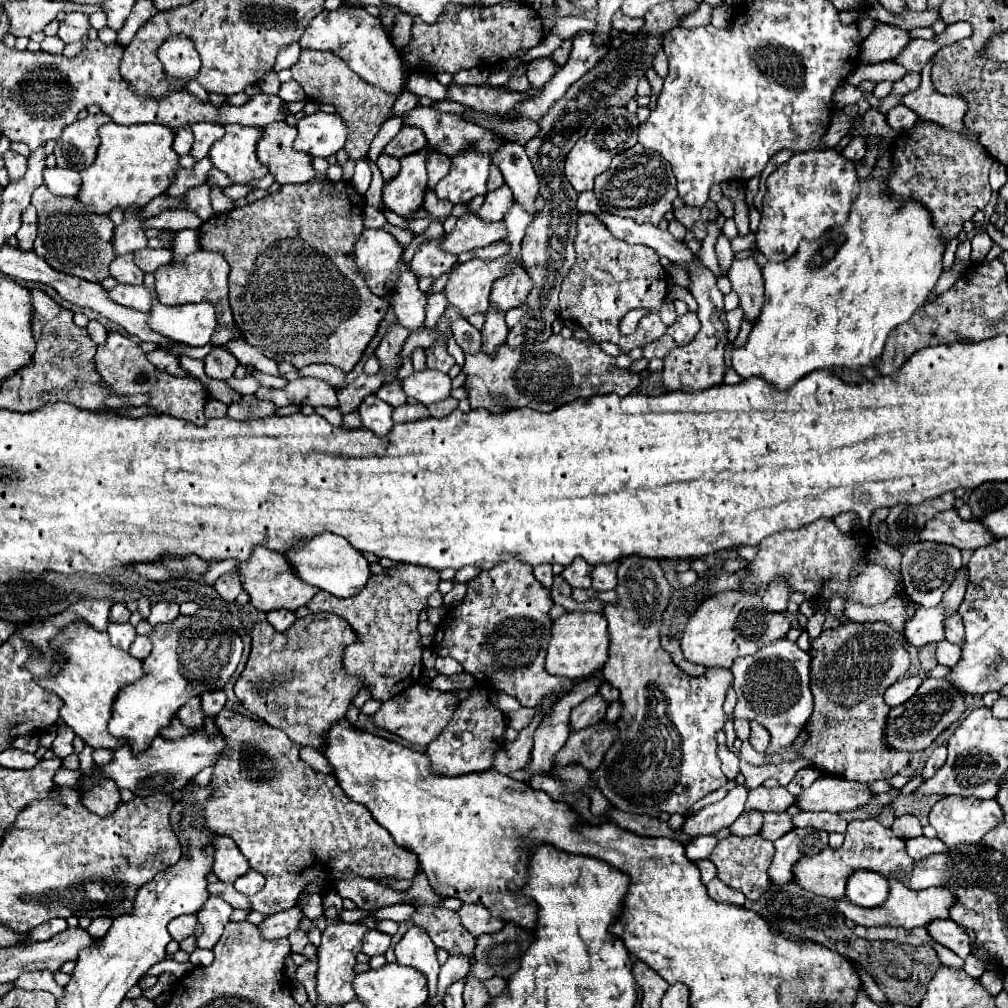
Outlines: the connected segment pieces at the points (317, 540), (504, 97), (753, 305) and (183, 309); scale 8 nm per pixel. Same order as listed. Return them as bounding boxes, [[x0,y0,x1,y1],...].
[[285,532,371,598],[449,84,529,114],[727,258,763,324],[149,300,217,346]]

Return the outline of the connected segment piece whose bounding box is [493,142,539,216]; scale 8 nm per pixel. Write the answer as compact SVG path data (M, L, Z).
M507 142L495 152L493 164L501 168L505 184L513 190L515 202L523 204L527 212L537 216L539 210L535 208L535 198L539 196L539 178L525 154L525 148L521 144Z

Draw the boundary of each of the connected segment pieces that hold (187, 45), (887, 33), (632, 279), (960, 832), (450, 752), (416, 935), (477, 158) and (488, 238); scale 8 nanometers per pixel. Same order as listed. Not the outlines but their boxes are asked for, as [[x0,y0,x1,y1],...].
[[159,36,201,80],[861,22,913,64],[559,214,667,352],[929,796,1003,846],[427,690,505,776],[395,926,439,996],[435,150,491,204],[443,214,505,256]]

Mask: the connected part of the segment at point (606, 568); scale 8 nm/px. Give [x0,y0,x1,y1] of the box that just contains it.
[591,562,619,592]

